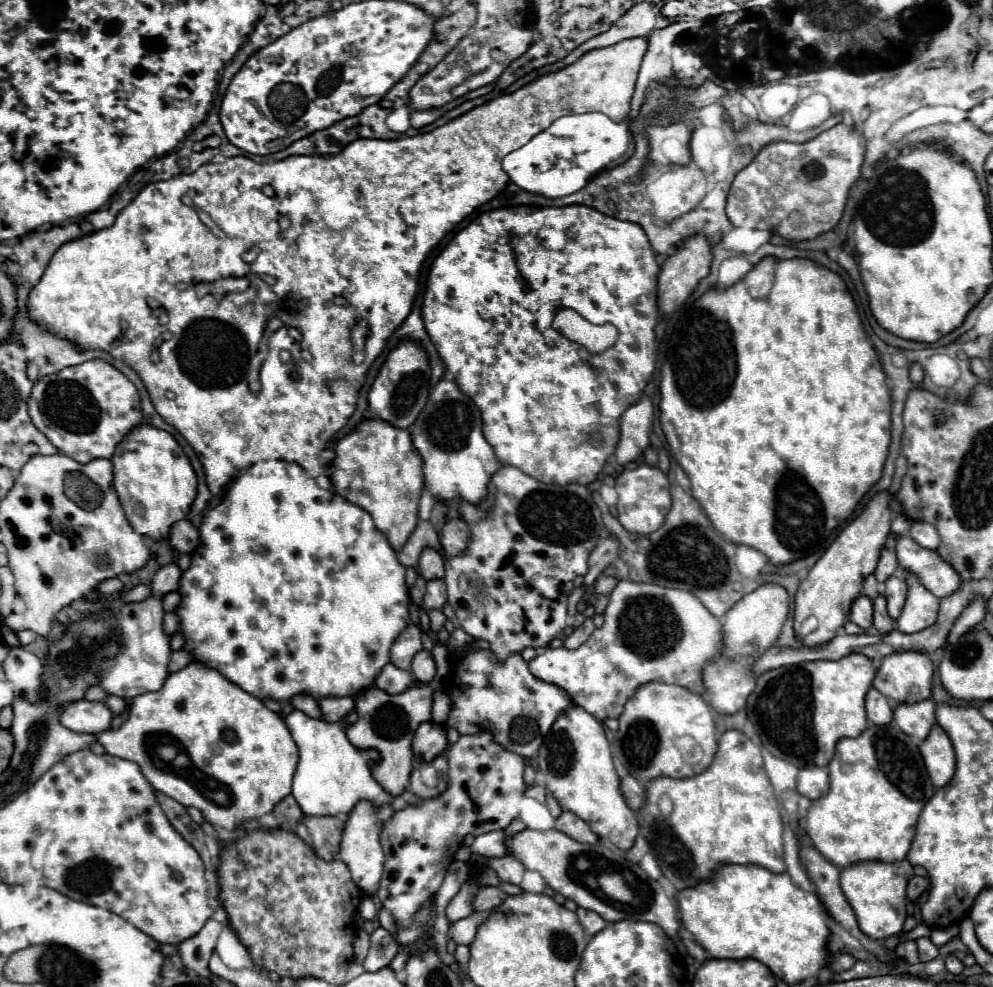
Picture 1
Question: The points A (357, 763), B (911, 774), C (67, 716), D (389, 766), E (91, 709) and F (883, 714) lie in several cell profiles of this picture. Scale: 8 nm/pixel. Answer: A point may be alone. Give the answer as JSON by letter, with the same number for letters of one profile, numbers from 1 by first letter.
{"A":1,"B":2,"C":3,"D":4,"E":3,"F":5}

